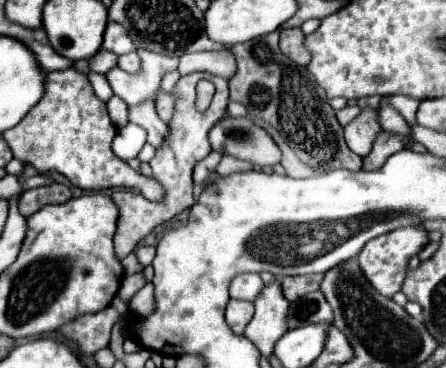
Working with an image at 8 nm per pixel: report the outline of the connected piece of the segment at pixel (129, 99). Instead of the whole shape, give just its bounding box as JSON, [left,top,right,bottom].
[107,51,177,107]

